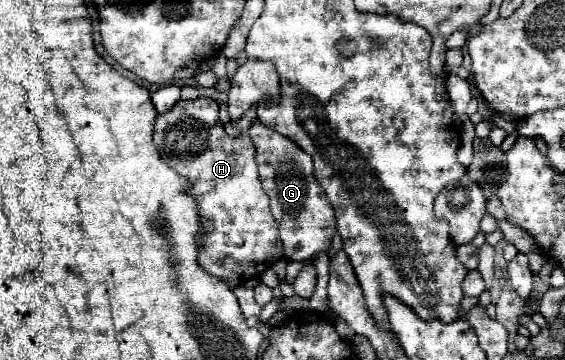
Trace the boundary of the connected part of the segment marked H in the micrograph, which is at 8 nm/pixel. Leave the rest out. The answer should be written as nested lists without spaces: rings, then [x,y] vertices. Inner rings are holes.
[[[197,97],[193,101],[179,101],[175,107],[171,107],[171,111],[157,115],[153,143],[159,149],[163,161],[193,183],[191,193],[199,201],[199,213],[203,221],[203,249],[199,253],[199,263],[209,275],[219,277],[227,283],[229,289],[233,289],[243,281],[261,275],[283,257],[283,243],[279,239],[277,221],[269,211],[269,195],[263,191],[257,173],[255,147],[247,135],[241,139],[231,139],[225,135],[223,123],[219,119],[219,103],[215,99]]]

